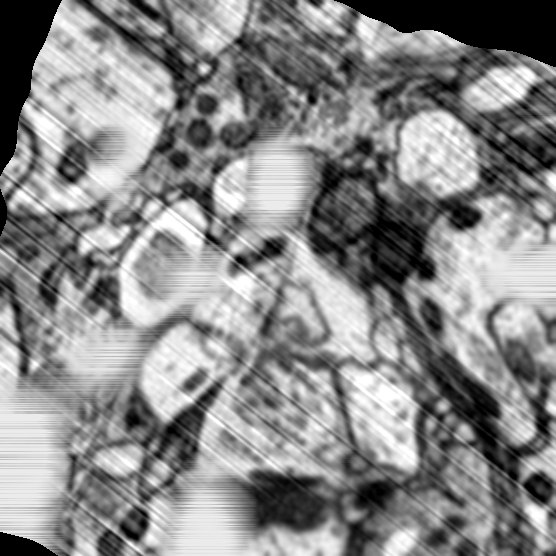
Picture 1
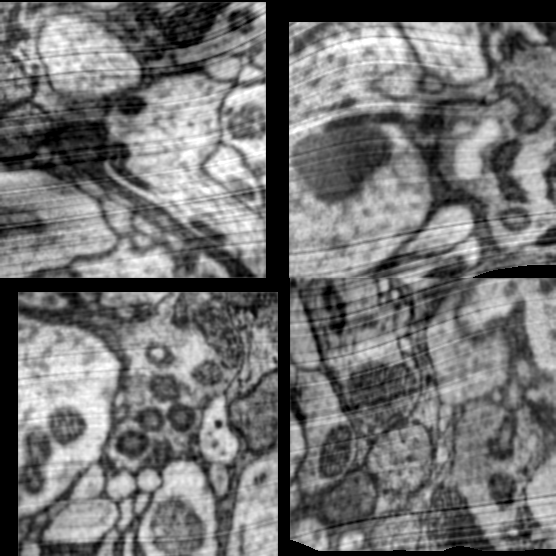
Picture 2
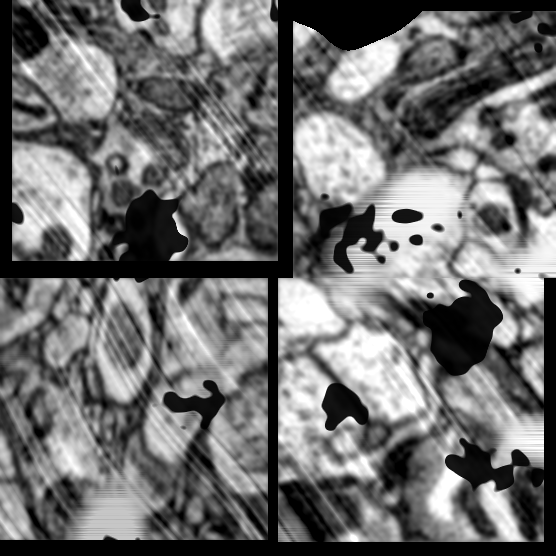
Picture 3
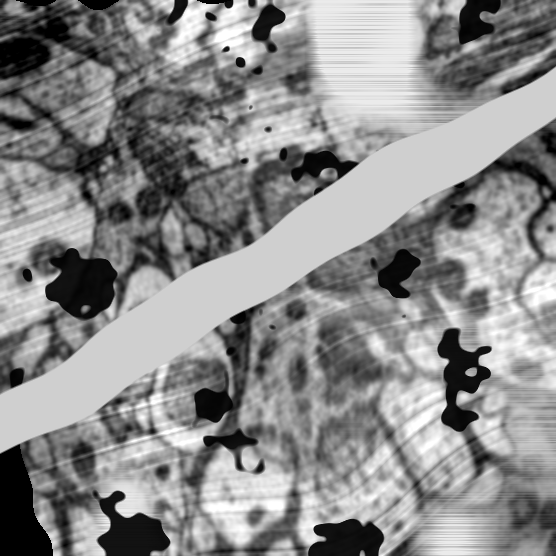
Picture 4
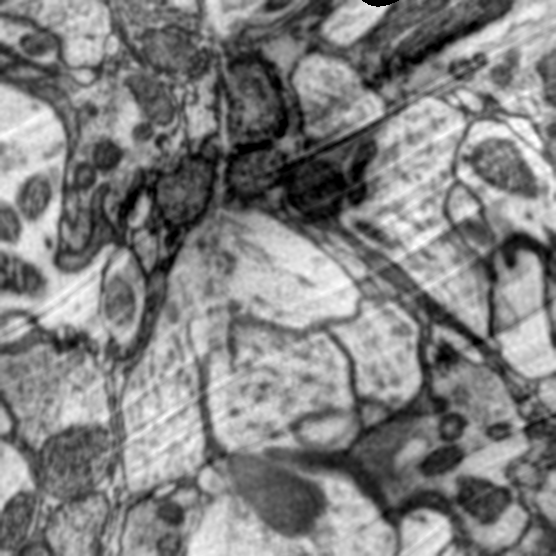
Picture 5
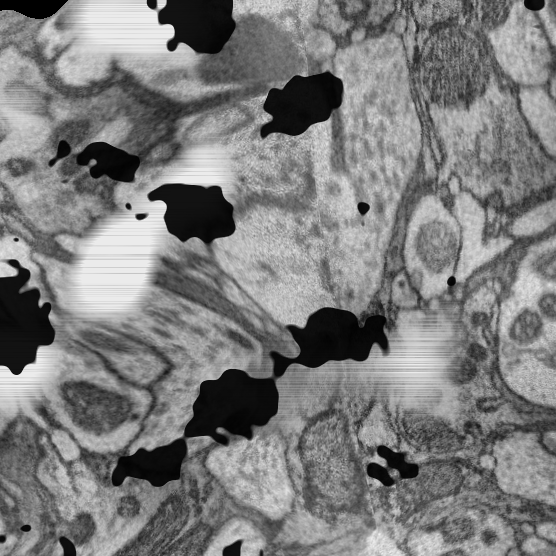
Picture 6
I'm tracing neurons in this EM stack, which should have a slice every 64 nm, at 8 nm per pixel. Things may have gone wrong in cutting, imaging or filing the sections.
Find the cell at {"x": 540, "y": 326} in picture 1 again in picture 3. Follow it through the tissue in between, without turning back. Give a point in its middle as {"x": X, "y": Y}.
{"x": 478, "y": 265}

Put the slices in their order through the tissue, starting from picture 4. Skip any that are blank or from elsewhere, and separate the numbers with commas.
4, 1, 3, 2, 6, 5

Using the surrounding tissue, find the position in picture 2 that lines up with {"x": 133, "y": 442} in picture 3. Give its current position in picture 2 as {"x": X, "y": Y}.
{"x": 438, "y": 328}

